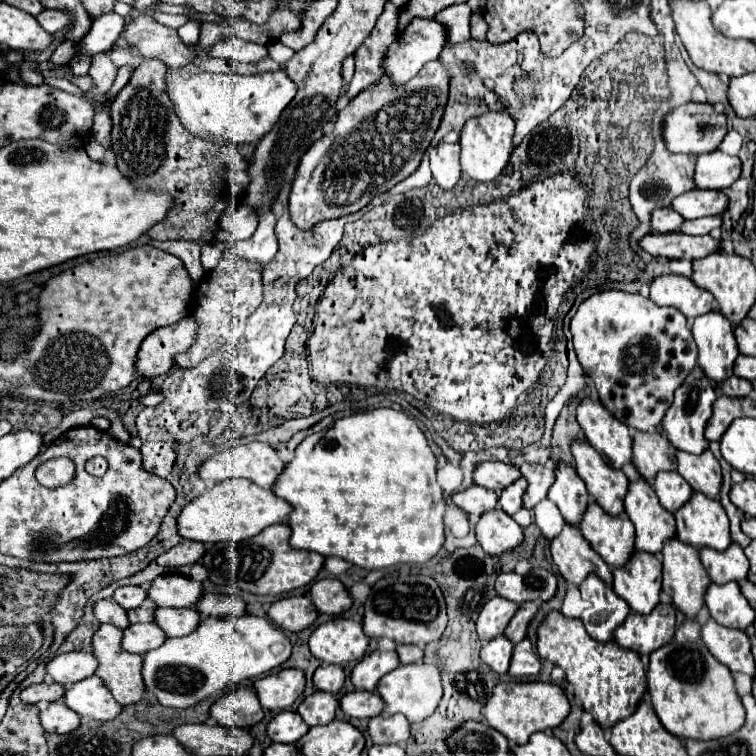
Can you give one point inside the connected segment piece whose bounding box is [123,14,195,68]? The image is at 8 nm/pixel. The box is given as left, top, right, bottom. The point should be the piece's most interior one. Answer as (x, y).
(153, 40)

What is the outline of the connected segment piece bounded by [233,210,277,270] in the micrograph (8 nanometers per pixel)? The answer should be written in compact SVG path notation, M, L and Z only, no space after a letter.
M273 210L265 212L259 218L259 226L255 230L255 234L247 240L235 242L233 244L233 252L249 262L255 262L261 266L261 270L265 268L265 264L269 264L269 260L273 260L273 256L277 254L277 238L273 234L277 216Z

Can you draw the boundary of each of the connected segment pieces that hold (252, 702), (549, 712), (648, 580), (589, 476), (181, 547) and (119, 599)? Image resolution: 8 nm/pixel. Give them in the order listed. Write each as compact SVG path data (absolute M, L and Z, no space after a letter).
M239 688L223 694L211 706L211 718L215 718L223 726L251 728L253 724L263 720L263 708L255 690Z
M499 682L481 712L487 724L507 736L513 744L527 744L533 732L543 732L563 722L569 714L569 700L565 692L551 682Z
M637 552L621 568L613 568L613 588L631 610L649 614L659 602L661 560Z
M575 438L571 442L571 454L575 460L575 470L587 484L589 496L597 500L597 504L609 512L609 514L621 514L623 512L623 498L627 492L627 476L621 470L609 468L605 460L601 460L601 454L595 452L587 440Z
M181 540L177 546L169 548L167 552L163 552L155 562L159 566L183 566L183 564L195 564L201 556L203 556L205 548L201 542L193 542L193 540Z
M123 586L123 588L117 588L113 594L113 600L125 610L141 606L145 598L147 598L147 590L143 586Z

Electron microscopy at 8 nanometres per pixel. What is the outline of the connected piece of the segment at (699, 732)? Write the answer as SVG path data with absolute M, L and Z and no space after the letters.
M699 640L685 644L669 642L651 652L647 686L661 724L679 738L721 738L733 734L745 722L745 708L737 696L731 672Z

